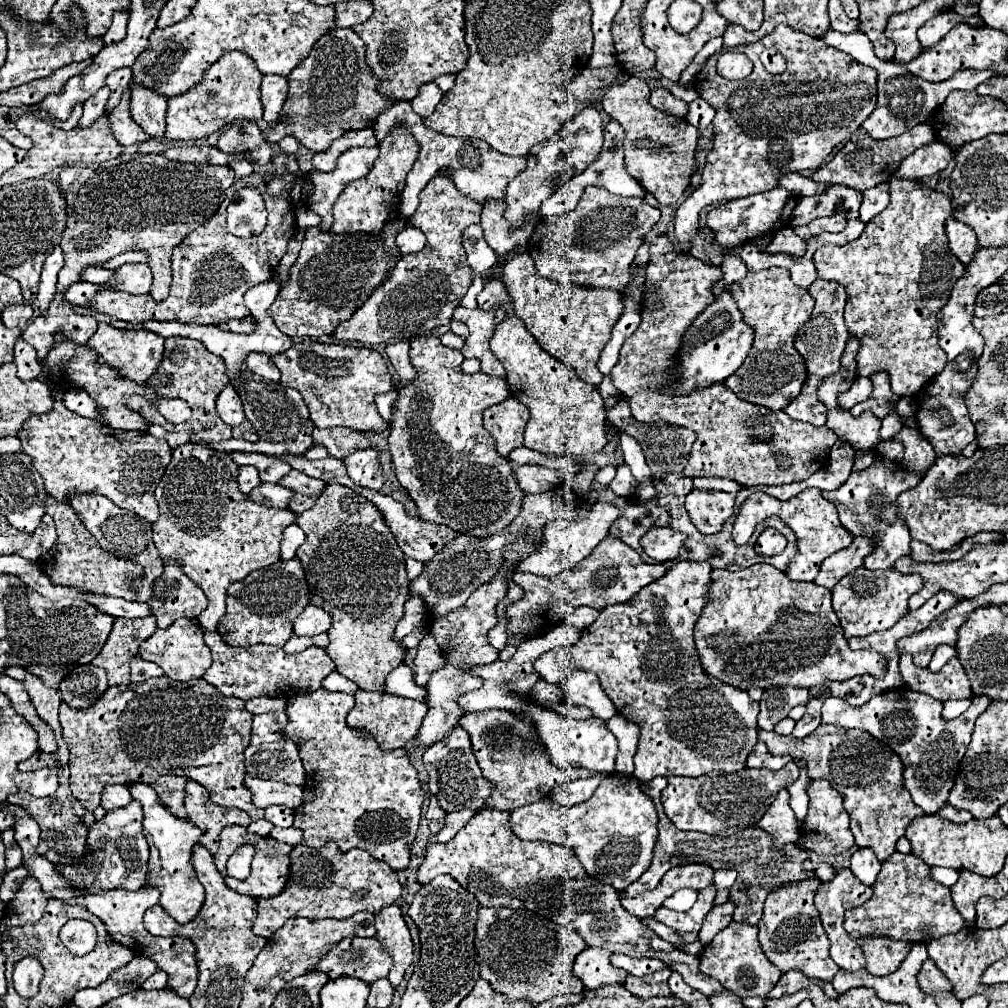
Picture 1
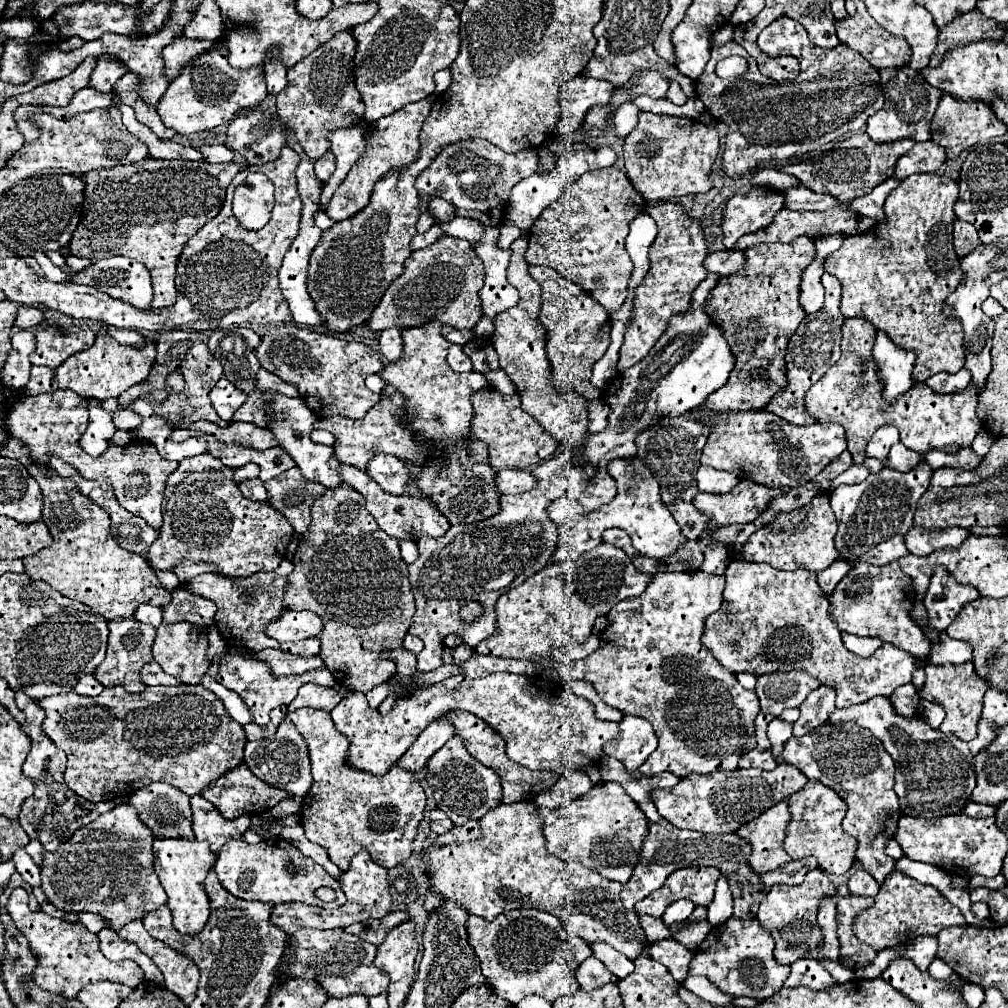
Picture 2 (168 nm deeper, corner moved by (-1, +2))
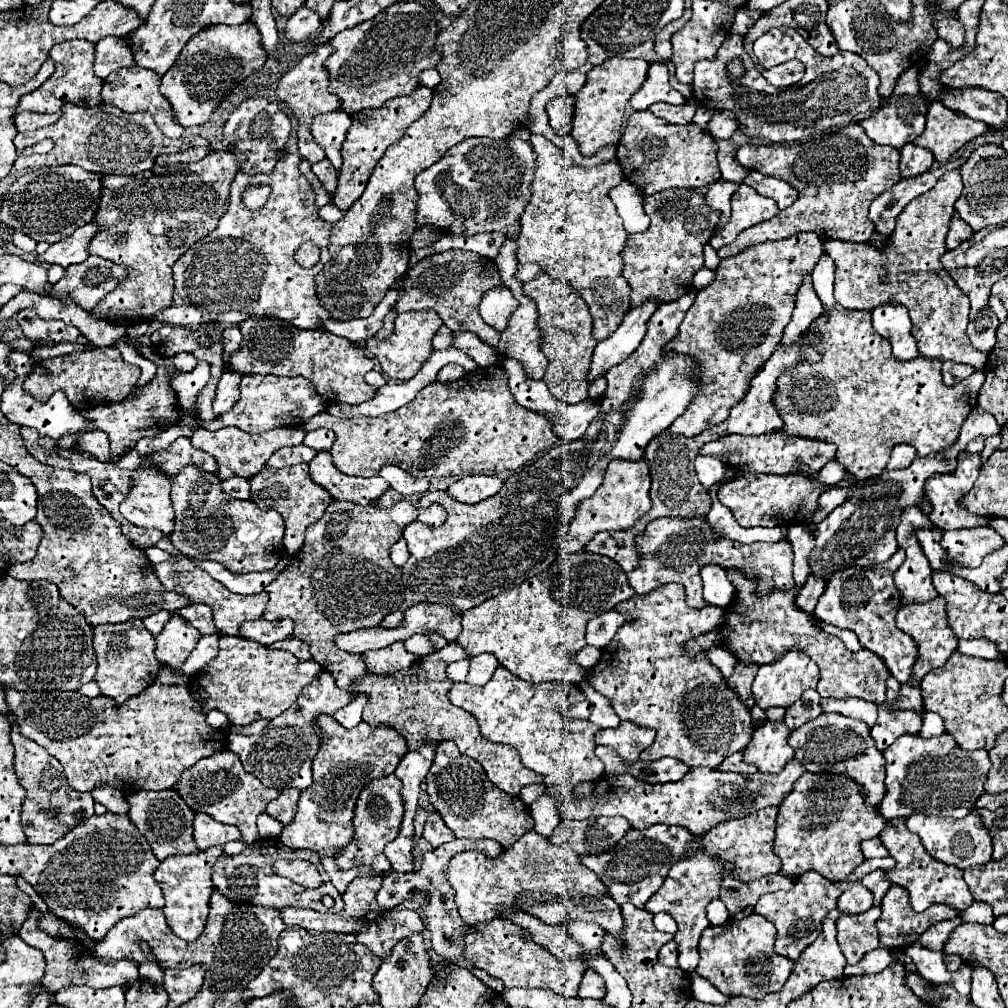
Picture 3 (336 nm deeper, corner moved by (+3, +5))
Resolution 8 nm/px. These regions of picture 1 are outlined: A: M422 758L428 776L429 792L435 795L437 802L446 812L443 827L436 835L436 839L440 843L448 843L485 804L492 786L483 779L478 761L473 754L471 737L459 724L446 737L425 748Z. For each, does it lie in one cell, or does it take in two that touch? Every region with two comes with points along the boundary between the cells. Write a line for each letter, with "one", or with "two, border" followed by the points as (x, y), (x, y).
A: two, border (475, 812), (468, 807), (458, 807), (446, 813)

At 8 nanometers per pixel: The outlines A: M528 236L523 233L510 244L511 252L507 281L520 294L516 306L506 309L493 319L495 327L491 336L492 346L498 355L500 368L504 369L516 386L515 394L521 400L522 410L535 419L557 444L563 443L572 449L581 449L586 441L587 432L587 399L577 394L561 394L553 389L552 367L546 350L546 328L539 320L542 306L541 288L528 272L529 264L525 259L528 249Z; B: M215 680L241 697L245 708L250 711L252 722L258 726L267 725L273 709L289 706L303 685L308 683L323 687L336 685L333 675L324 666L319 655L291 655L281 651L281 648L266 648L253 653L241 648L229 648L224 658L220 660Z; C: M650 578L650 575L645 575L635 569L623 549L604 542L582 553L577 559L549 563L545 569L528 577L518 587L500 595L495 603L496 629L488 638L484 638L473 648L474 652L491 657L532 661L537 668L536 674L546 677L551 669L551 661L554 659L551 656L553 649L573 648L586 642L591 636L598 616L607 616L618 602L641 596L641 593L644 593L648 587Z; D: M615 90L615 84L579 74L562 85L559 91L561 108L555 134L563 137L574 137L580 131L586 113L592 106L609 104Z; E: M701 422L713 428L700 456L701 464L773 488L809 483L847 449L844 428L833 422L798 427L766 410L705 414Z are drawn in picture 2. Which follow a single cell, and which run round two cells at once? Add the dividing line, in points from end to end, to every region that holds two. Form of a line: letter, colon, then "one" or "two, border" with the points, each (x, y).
A: one
B: two, border (252, 653), (278, 676), (299, 674), (311, 668), (323, 666)
C: one
D: one
E: one

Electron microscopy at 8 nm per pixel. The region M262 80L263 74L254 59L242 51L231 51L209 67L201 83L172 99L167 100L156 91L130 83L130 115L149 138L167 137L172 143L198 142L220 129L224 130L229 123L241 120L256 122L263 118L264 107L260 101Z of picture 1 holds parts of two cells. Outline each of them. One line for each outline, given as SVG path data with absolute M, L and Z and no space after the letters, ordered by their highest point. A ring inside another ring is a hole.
M231 51L221 56L209 67L197 86L183 95L168 99L164 137L172 143L198 142L216 131L224 130L229 123L254 121L263 118L264 107L260 101L263 74L254 59L242 51Z
M130 83L130 115L133 122L144 129L149 138L161 139L167 126L168 100L156 91Z

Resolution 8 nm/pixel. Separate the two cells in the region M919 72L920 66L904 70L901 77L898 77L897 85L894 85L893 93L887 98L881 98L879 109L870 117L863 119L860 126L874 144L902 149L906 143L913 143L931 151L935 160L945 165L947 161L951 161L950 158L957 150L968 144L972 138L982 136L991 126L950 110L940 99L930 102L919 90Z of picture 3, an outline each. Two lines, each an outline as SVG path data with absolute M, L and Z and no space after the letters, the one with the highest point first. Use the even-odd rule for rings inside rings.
M912 66L901 77L898 77L897 85L894 85L893 93L887 98L881 98L879 109L860 122L866 135L874 141L874 144L888 145L895 149L902 149L906 143L914 143L914 140L923 134L926 125L926 113L929 99L919 90L918 74L920 66Z
M940 99L931 101L923 134L913 144L928 149L937 162L945 165L952 155L972 138L982 136L991 126L950 110Z

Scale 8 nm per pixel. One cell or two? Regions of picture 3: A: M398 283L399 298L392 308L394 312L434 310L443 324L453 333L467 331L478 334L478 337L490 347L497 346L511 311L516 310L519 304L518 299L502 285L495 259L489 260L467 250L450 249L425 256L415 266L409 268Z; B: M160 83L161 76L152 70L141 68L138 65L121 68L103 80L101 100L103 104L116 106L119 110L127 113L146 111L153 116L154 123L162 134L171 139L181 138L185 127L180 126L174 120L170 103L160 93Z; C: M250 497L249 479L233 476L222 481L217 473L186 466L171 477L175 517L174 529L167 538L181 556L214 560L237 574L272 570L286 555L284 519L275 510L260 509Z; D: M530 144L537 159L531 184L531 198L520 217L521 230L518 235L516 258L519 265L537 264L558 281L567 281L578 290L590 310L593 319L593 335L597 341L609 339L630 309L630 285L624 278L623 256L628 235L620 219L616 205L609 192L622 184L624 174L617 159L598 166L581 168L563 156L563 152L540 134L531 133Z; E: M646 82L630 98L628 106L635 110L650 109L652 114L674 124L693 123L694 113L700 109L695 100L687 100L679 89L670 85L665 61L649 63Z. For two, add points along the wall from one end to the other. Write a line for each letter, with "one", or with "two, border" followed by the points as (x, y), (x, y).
A: two, border (501, 285), (490, 287), (481, 296), (478, 305), (479, 315), (500, 333)
B: one
C: two, border (222, 481), (221, 487), (230, 496), (249, 499)
D: one
E: two, border (688, 100), (681, 104), (655, 101), (649, 108)

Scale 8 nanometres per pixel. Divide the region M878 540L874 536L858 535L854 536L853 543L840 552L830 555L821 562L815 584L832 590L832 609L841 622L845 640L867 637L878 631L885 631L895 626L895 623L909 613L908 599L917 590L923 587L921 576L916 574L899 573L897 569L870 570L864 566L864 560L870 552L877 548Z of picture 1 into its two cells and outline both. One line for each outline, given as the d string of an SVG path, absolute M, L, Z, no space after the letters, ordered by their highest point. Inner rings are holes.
M854 536L853 543L840 552L830 555L821 562L815 584L832 590L845 575L864 566L864 560L877 548L874 536Z
M865 566L851 571L832 589L832 609L841 622L845 640L885 631L909 613L908 599L923 587L921 576L899 573L897 569L870 570Z

